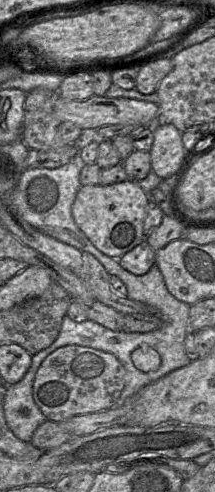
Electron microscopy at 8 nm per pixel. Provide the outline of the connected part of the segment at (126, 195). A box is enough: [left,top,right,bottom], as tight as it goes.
[72,181,149,260]

